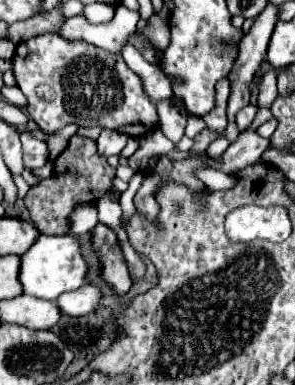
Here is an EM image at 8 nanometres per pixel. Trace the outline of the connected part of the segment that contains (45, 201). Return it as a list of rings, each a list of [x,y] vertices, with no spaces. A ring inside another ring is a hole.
[[[79,134],[71,136],[67,148],[55,160],[55,172],[51,180],[43,180],[39,186],[31,188],[25,198],[25,206],[31,214],[31,220],[37,224],[39,232],[43,234],[65,234],[67,218],[73,212],[73,208],[83,202],[97,202],[101,194],[111,192],[113,176],[115,176],[115,168],[111,168],[107,160],[97,154],[95,140]]]

